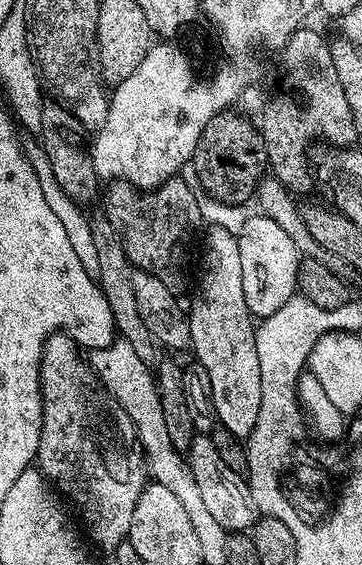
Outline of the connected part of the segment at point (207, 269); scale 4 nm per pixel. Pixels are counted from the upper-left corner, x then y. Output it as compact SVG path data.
M214 226L206 234L206 259L202 262L202 275L198 278L198 291L194 294L194 299L191 300L190 306L188 302L188 317L190 319L190 345L189 349L194 350L193 357L204 368L208 368L208 376L212 380L212 397L214 397L214 411L218 414L218 422L224 428L228 428L230 433L234 433L239 440L246 440L256 428L256 420L260 414L261 402L261 380L260 380L260 359L257 356L256 340L256 322L252 317L248 304L244 300L244 272L240 269L240 244L238 243L237 233L232 229L229 230L226 226Z

